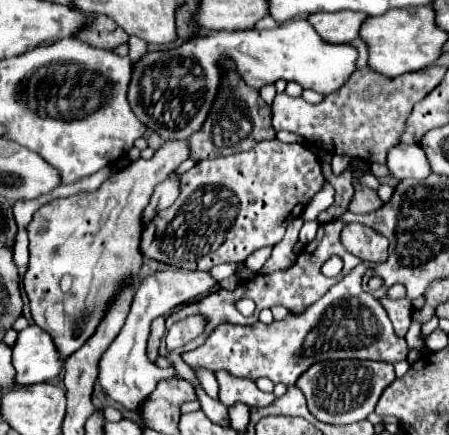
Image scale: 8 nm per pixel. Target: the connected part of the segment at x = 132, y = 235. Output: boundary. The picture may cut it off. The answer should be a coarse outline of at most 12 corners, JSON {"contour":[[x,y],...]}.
{"contour":[[166,140],[28,224],[34,322],[62,358],[138,278],[142,212],[188,156]]}

